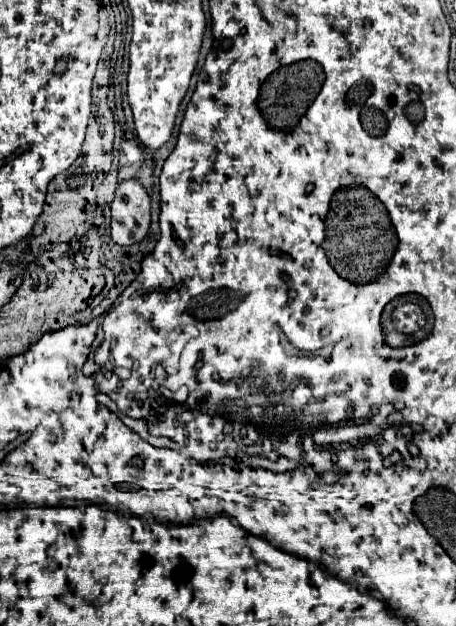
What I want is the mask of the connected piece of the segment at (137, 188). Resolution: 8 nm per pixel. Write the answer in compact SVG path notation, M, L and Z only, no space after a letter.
M137 179L123 181L117 191L115 199L111 203L111 239L117 245L133 245L145 239L151 225L151 199L145 187Z

